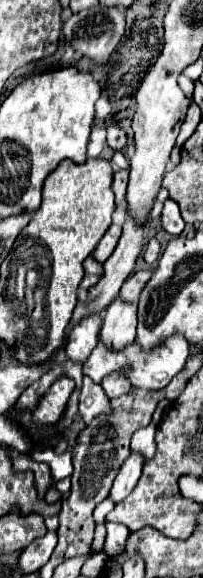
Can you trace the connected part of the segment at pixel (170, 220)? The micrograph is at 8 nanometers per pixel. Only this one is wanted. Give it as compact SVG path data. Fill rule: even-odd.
M170 198L164 202L164 208L162 208L162 228L172 236L178 236L184 230L184 220L180 216L180 208Z

